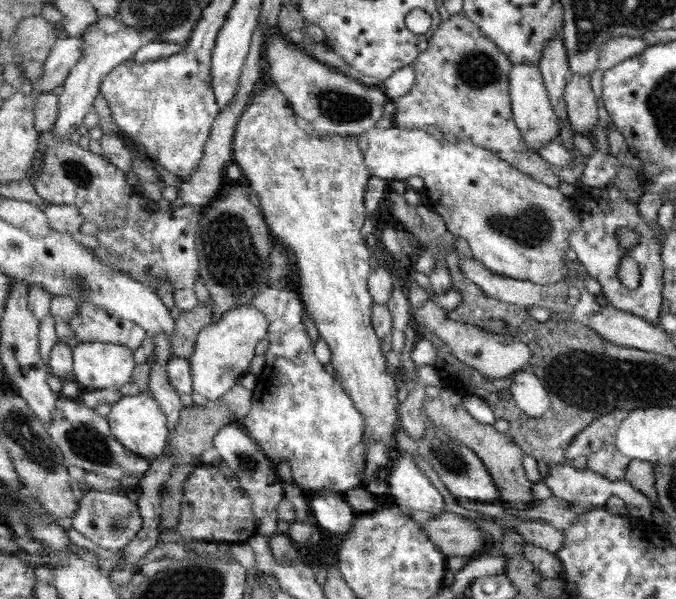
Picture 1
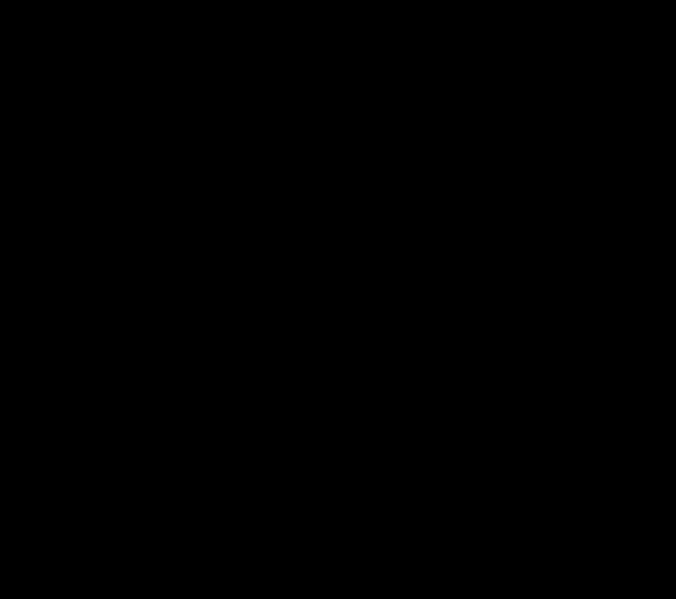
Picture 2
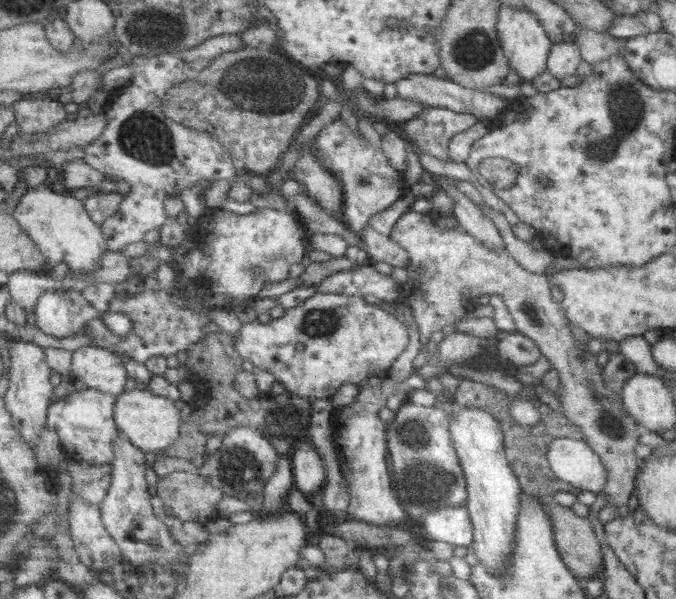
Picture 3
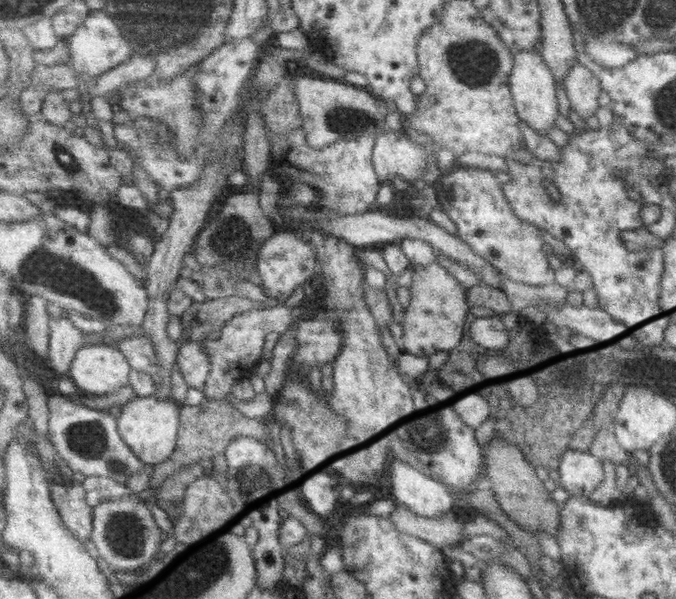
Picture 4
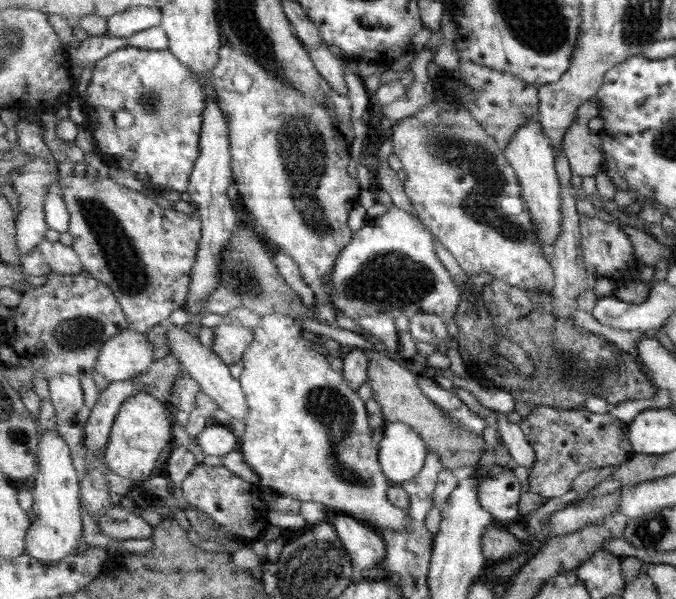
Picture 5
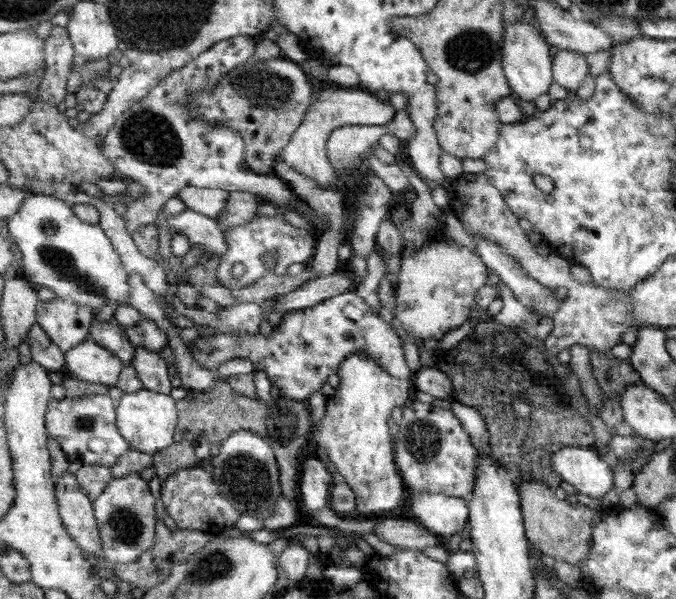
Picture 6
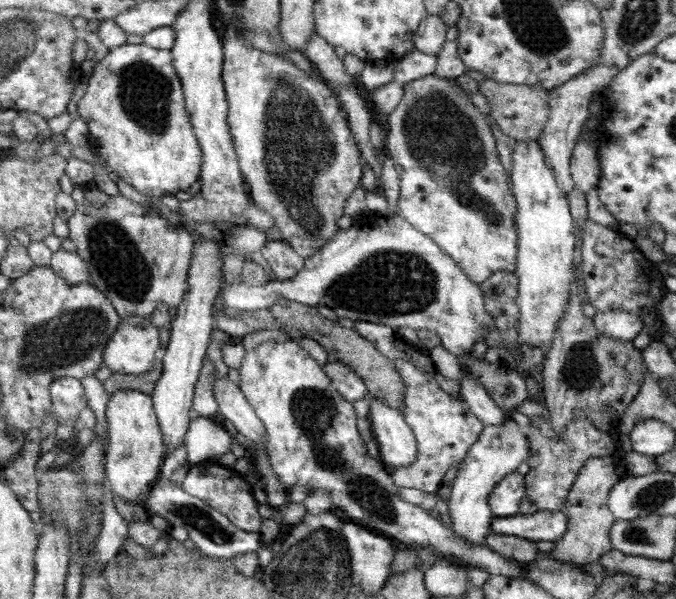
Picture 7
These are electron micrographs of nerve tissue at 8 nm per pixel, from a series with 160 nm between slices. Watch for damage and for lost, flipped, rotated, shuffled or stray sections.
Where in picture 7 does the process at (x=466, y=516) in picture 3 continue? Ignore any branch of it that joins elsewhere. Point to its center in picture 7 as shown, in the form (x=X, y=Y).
(x=397, y=444)

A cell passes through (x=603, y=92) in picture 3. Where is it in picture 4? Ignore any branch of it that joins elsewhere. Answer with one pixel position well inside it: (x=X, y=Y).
(x=598, y=165)

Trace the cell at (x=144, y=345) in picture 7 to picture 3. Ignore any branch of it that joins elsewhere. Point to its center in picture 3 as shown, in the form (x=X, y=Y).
(x=100, y=369)

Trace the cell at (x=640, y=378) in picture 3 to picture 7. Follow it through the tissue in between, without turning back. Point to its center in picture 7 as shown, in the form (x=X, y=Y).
(x=652, y=437)

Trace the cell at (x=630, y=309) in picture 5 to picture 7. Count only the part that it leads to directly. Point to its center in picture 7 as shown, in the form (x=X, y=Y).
(x=621, y=325)

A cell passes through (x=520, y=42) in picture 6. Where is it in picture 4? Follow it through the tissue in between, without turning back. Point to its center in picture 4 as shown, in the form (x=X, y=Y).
(x=534, y=85)

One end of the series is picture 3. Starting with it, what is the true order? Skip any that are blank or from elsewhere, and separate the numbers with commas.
3, 6, 4, 1, 5, 7

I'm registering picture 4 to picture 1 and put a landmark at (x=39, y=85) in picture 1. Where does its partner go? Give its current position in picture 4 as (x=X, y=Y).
(x=41, y=89)

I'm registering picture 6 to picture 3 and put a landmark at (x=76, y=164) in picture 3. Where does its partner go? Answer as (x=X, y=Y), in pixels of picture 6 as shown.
(x=76, y=164)

